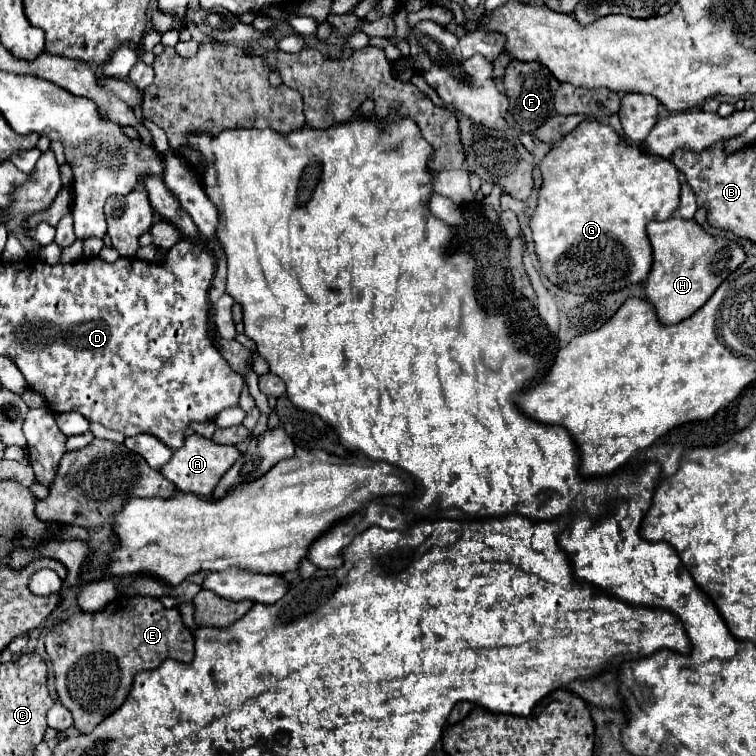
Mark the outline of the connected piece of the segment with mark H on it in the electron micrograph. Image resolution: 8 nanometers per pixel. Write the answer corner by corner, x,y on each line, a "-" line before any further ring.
672,216
662,222
654,220
646,226
646,232
654,250
652,272
646,280
646,294
662,324
676,324
692,316
746,260
746,252
740,244
708,234
694,218
684,220
680,216

